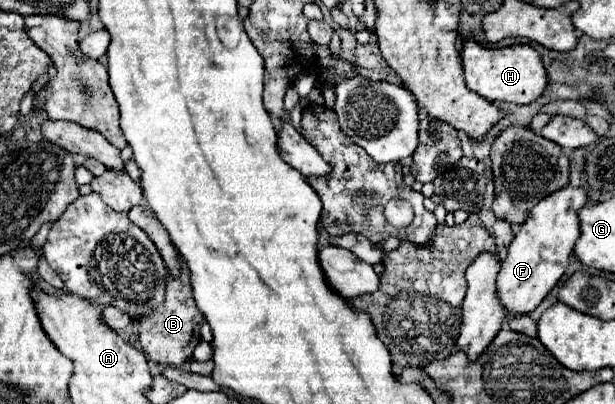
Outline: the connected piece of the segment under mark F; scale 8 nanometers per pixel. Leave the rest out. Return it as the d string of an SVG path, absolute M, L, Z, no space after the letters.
M565 187L555 191L553 195L541 199L529 213L527 221L521 225L521 231L515 235L507 249L507 257L501 261L501 271L497 275L497 297L501 301L501 307L505 309L507 315L529 315L535 311L535 307L545 299L545 295L557 285L557 281L563 277L575 241L579 239L579 217L577 211L579 207L587 205L587 191L583 187Z

